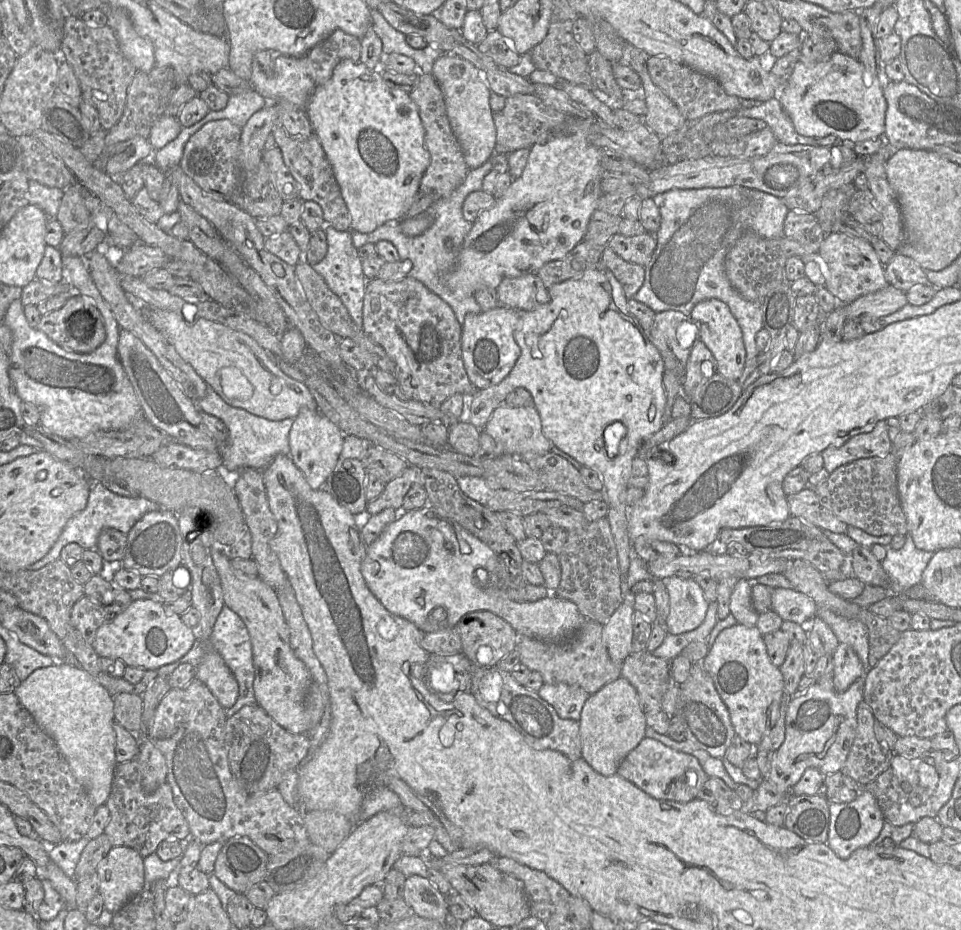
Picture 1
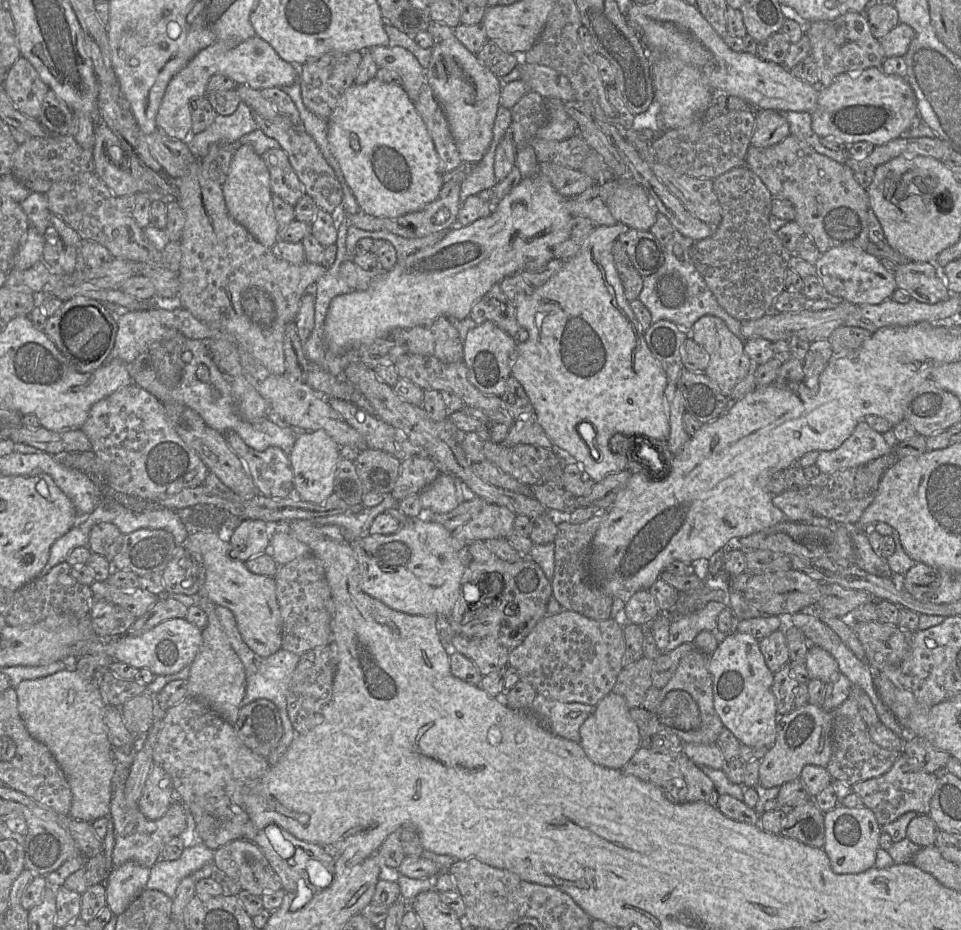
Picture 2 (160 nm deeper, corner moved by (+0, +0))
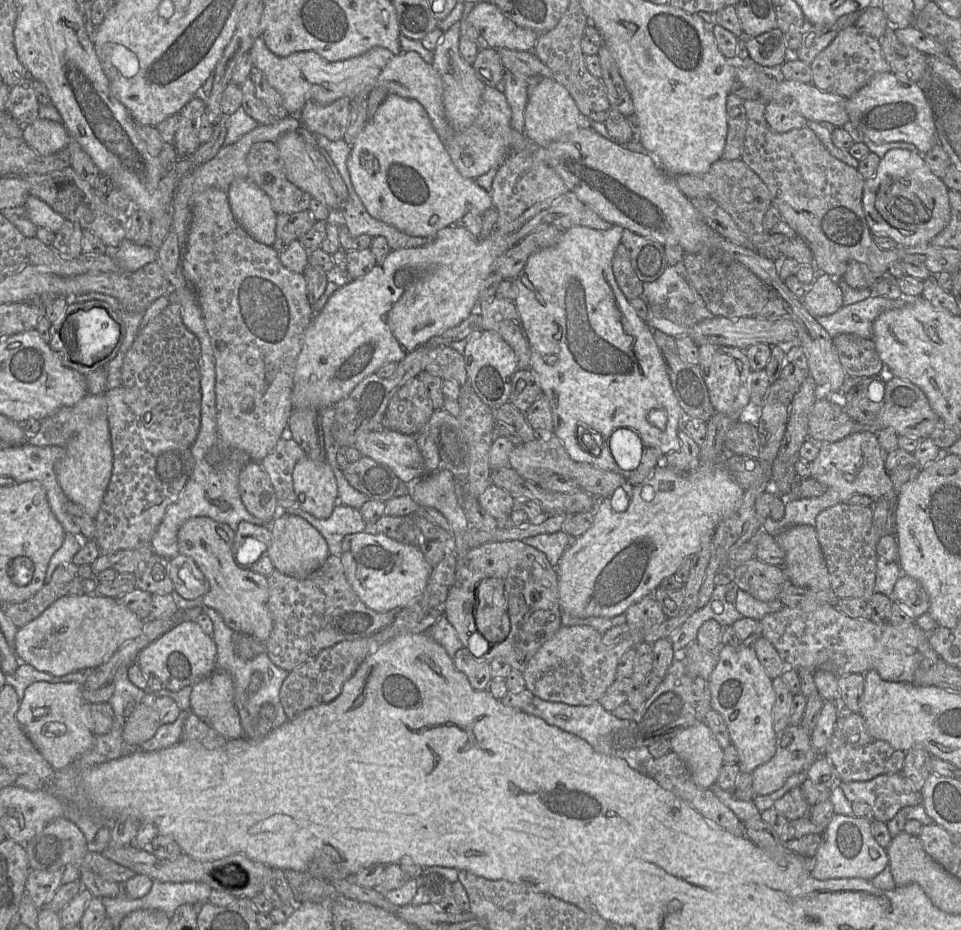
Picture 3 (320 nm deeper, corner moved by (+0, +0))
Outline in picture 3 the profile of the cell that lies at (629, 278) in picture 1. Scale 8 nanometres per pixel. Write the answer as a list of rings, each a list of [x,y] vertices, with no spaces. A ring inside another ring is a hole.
[[[622,242],[614,253],[613,272],[619,288],[628,300],[641,297],[643,282],[635,273],[629,253]]]

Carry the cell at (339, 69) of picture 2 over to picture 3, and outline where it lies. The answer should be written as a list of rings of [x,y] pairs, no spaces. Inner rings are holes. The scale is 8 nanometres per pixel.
[[[340,98],[328,105],[307,101],[300,113],[301,127],[331,141],[343,139],[350,121],[350,102],[349,98]]]

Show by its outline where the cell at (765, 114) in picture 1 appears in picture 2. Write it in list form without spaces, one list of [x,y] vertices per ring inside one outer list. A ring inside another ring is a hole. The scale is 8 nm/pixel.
[[[779,111],[789,123],[790,135],[807,143],[816,152],[822,154],[840,164],[845,164],[849,155],[847,151],[833,151],[821,143],[821,138],[812,130],[811,113],[796,111]]]

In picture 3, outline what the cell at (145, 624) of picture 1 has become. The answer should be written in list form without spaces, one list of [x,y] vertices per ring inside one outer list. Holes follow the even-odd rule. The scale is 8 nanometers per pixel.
[[[183,621],[142,649],[137,655],[135,664],[145,676],[157,677],[164,688],[176,692],[210,676],[215,671],[216,658],[217,648],[213,638],[207,635],[197,622]]]

